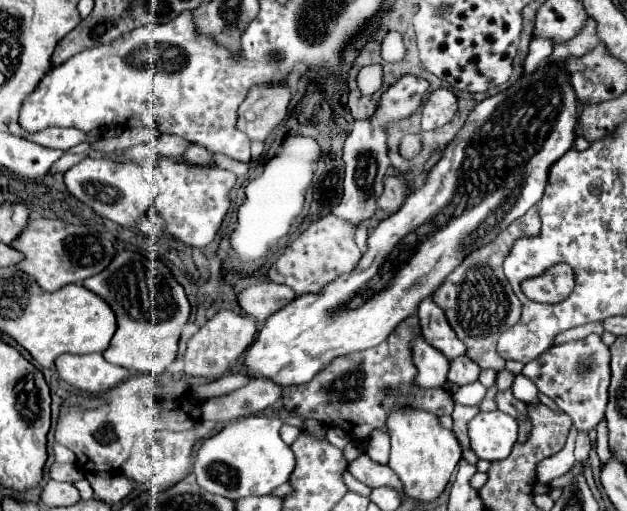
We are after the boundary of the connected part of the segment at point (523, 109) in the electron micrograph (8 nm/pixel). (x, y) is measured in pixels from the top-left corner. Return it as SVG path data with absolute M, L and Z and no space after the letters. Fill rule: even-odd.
M563 60L559 62L543 62L535 72L531 74L523 74L511 88L499 92L499 94L493 94L489 98L485 98L483 102L479 102L467 116L461 132L449 142L449 146L443 150L439 162L425 174L425 182L423 186L415 188L407 200L403 202L403 206L391 214L391 218L379 222L379 226L373 230L373 234L369 234L367 238L367 252L361 256L361 260L357 262L357 266L347 272L347 274L341 274L337 276L333 282L329 282L323 290L315 292L315 294L303 294L303 296L297 296L293 302L289 302L285 308L281 308L279 312L275 312L261 328L257 340L251 344L251 350L247 350L247 356L245 356L245 370L253 376L267 376L271 378L273 382L281 384L281 386L291 386L291 384L303 384L307 380L311 380L315 374L319 374L333 358L337 356L345 356L349 352L357 352L357 350L365 350L365 348L371 348L371 346L379 346L383 340L387 340L387 336L405 320L409 318L411 314L417 312L419 304L423 298L429 298L441 284L443 280L459 266L459 262L465 260L467 254L471 254L475 248L481 248L489 242L493 242L497 238L497 234L501 234L511 222L515 222L517 218L521 218L531 206L535 206L539 202L539 198L543 196L545 192L545 186L547 186L547 180L549 180L549 168L567 152L573 148L575 144L575 138L577 138L577 126L579 126L579 114L581 114L581 102L577 100L575 96L575 90L571 86L571 72L569 70L563 70Z

